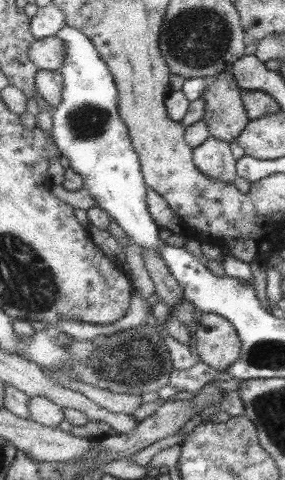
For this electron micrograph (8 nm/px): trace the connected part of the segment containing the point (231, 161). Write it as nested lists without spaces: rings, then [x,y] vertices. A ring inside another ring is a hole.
[[[208,136],[199,146],[193,148],[193,163],[209,175],[211,180],[232,184],[235,178],[235,158],[229,146],[221,139]]]

